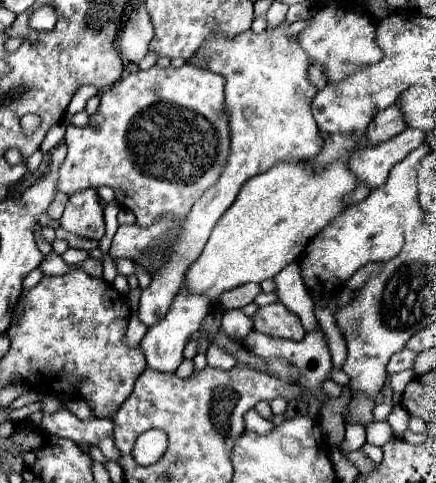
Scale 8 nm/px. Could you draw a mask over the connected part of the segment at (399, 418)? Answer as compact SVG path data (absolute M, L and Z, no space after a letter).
M396 406L396 408L394 408L394 412L388 416L388 424L392 426L394 436L402 438L402 436L404 436L404 432L406 432L406 428L408 428L408 412L406 412L404 408Z

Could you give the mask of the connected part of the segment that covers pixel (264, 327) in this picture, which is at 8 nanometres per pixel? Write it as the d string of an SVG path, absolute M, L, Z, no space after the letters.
M280 302L258 308L254 316L254 330L274 338L290 340L302 340L306 334L306 330L300 324L300 318Z

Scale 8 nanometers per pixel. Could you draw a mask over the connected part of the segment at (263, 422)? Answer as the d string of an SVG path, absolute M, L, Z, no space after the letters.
M254 408L244 414L244 422L246 422L246 430L258 432L258 434L266 434L266 432L270 432L270 428L274 428L274 424L270 420L262 418Z

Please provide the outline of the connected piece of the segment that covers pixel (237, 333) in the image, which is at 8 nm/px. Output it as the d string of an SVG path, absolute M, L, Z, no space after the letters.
M240 308L226 310L222 318L222 328L228 332L228 336L236 340L244 340L246 334L252 330L252 318L246 316Z

